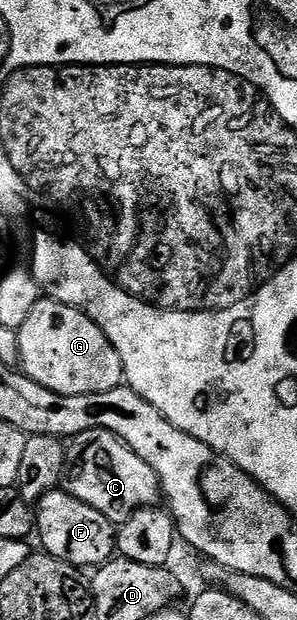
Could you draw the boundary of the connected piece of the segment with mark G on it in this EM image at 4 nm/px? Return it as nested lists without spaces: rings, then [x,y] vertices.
[[[43,297],[37,307],[38,303],[23,327],[18,328],[22,374],[37,385],[45,385],[45,389],[53,389],[53,393],[66,395],[105,393],[124,382],[117,349],[86,311],[50,297]]]

